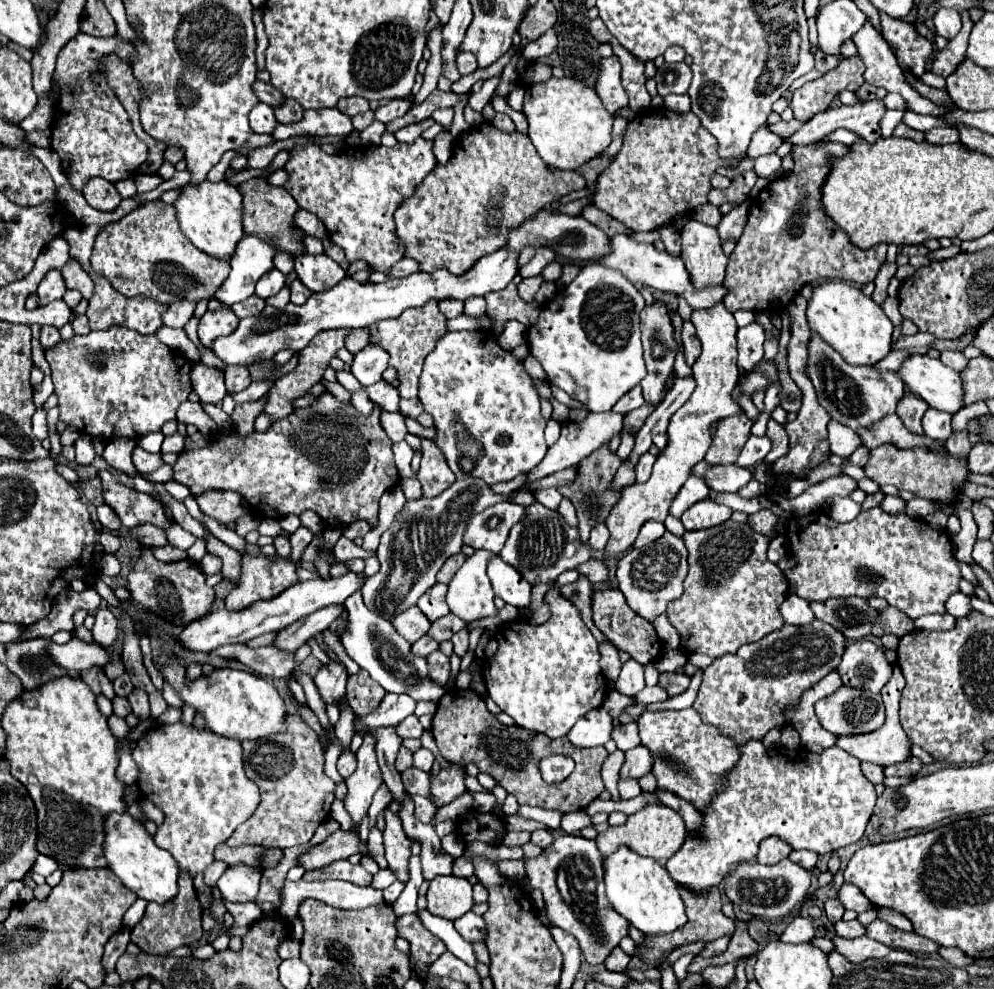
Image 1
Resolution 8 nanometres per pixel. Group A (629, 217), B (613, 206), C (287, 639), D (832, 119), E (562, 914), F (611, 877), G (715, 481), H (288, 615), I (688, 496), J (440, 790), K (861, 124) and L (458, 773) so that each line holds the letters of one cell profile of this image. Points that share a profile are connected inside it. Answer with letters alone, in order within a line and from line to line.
A B
C
D K
E
F
G
H
I
J L

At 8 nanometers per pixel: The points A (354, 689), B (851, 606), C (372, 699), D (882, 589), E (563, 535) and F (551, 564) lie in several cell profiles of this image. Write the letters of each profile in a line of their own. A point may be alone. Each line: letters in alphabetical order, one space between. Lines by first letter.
A C
B
D
E F

